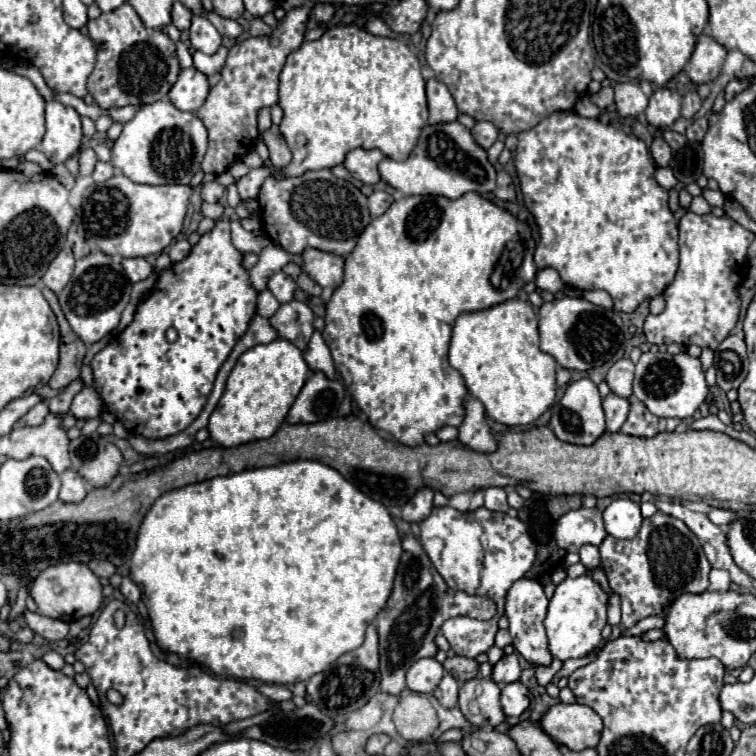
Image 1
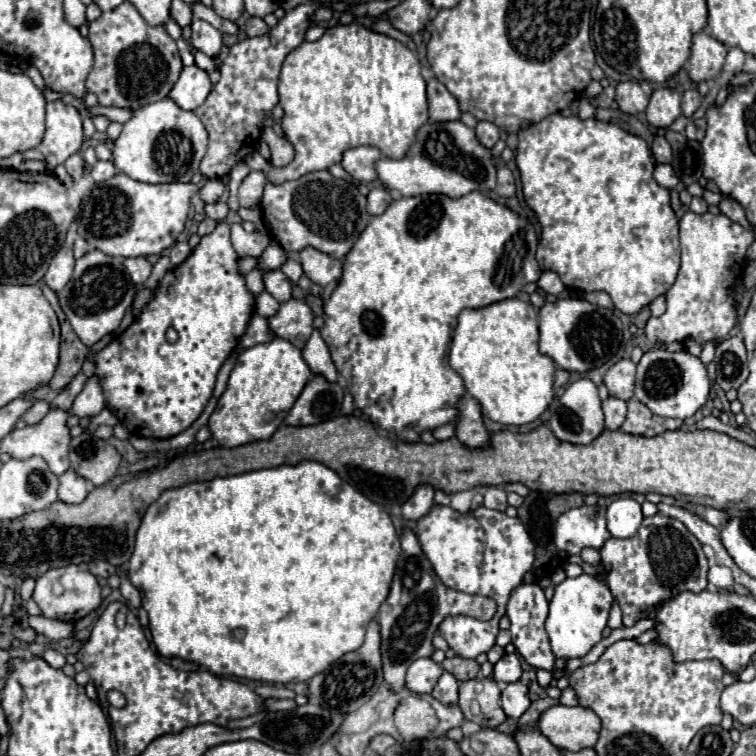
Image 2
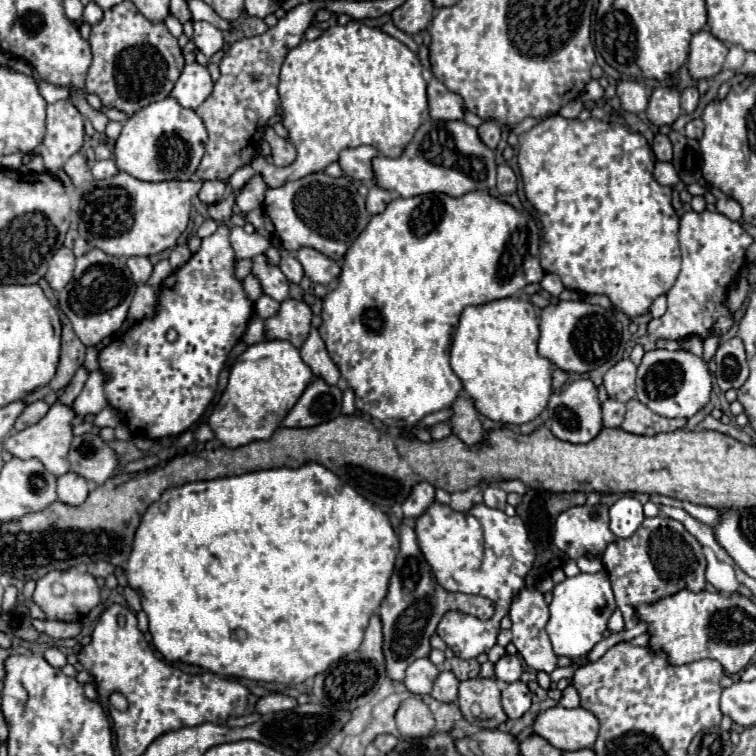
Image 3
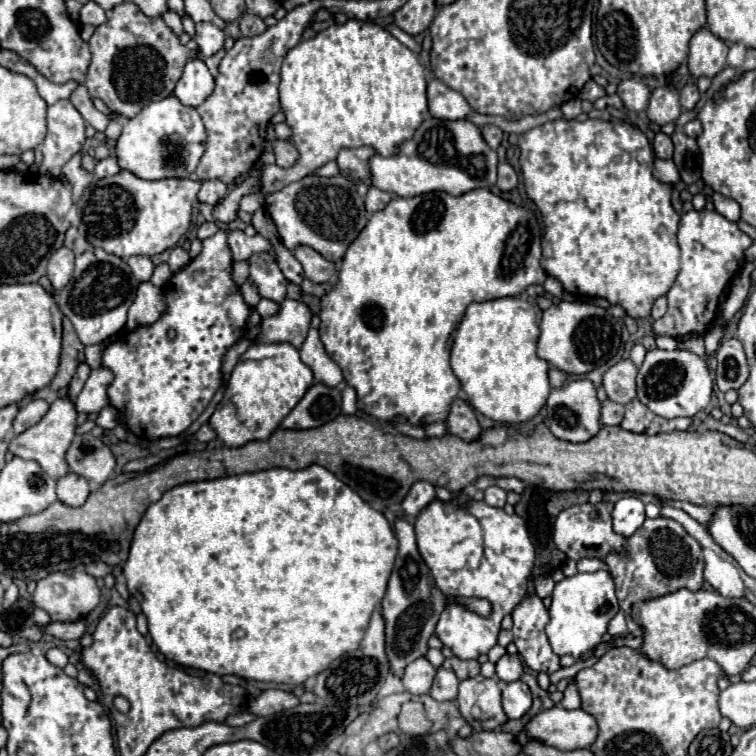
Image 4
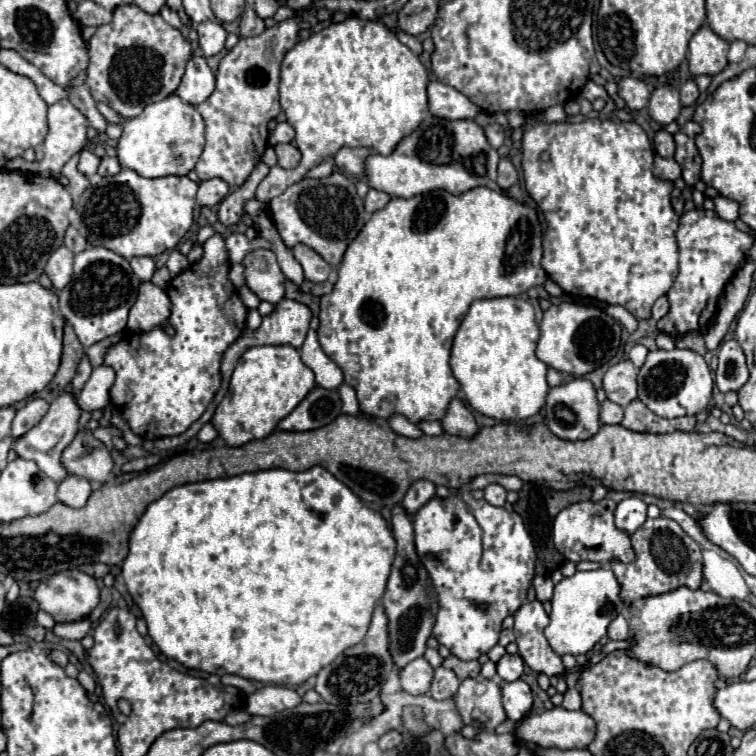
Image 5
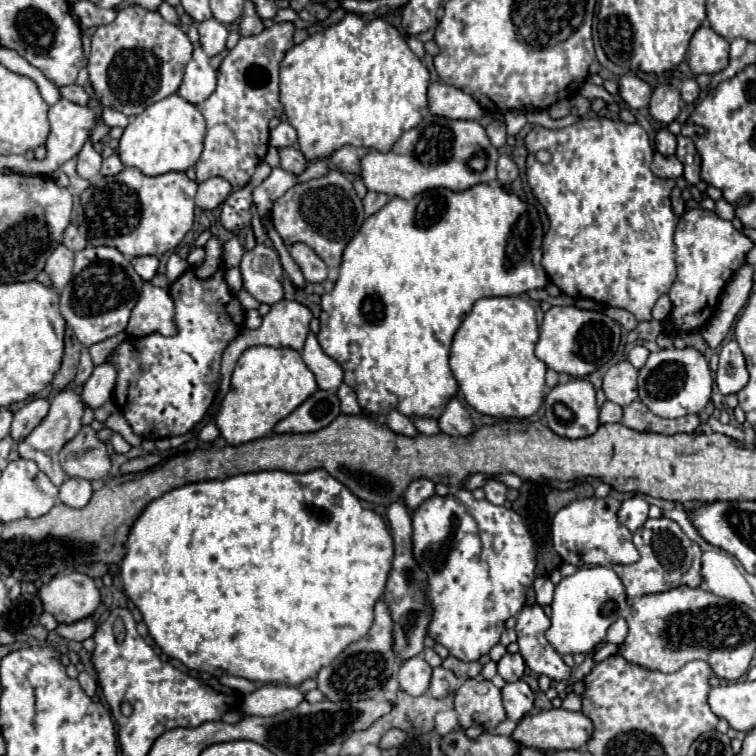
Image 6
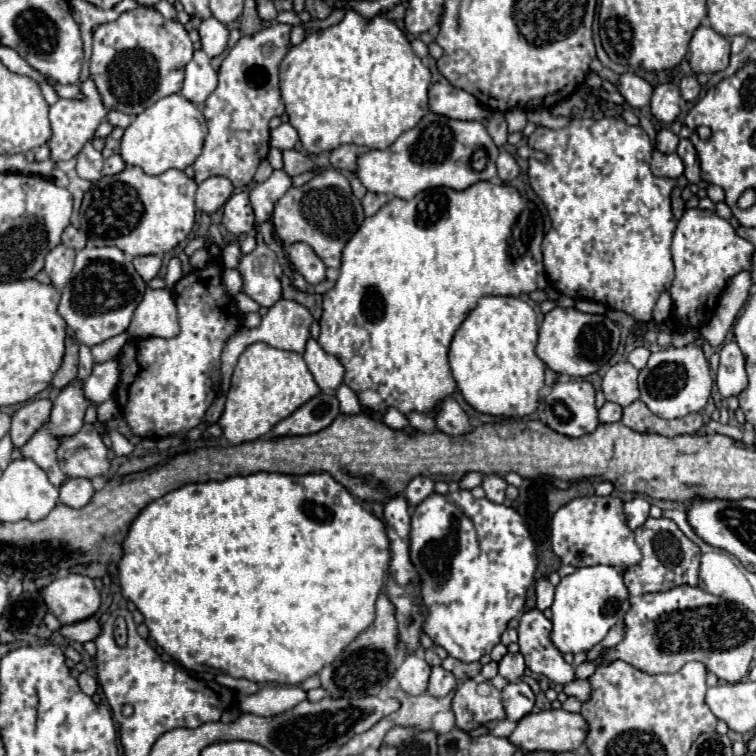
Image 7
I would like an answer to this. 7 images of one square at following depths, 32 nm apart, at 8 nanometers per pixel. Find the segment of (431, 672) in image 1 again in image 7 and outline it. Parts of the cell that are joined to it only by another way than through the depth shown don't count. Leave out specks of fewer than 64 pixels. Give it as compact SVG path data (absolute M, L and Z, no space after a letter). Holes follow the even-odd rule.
M410 654L402 666L396 672L396 680L400 688L412 696L424 694L428 688L428 678L430 678L430 666L420 654Z

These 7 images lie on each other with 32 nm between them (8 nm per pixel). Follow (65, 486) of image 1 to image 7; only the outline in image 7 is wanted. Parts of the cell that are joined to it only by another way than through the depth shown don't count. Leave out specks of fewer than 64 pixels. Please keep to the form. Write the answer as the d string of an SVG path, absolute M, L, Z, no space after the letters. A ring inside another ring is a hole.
M70 478L60 486L60 502L70 508L82 508L94 496L94 488L84 478Z

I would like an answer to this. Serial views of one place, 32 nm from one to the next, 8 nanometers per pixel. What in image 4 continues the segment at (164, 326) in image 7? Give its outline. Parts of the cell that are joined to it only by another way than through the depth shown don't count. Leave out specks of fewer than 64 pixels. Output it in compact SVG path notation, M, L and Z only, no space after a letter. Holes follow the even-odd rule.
M144 282L136 290L136 298L128 310L126 326L132 330L140 324L152 324L152 320L160 318L160 312L164 312L164 296L160 296L160 288Z

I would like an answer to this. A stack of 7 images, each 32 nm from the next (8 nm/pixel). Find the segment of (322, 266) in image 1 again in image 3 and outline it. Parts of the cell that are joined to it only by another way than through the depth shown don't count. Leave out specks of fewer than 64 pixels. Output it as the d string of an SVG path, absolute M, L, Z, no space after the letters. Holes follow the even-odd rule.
M300 248L296 258L304 266L304 274L316 284L330 284L340 276L340 264L314 248Z

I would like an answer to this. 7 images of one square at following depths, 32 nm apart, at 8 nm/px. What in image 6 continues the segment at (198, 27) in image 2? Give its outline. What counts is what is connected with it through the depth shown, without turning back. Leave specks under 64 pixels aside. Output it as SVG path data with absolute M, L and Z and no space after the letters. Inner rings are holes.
M210 18L210 20L200 22L198 24L198 34L200 34L200 46L208 56L216 56L226 48L228 30L218 20Z

